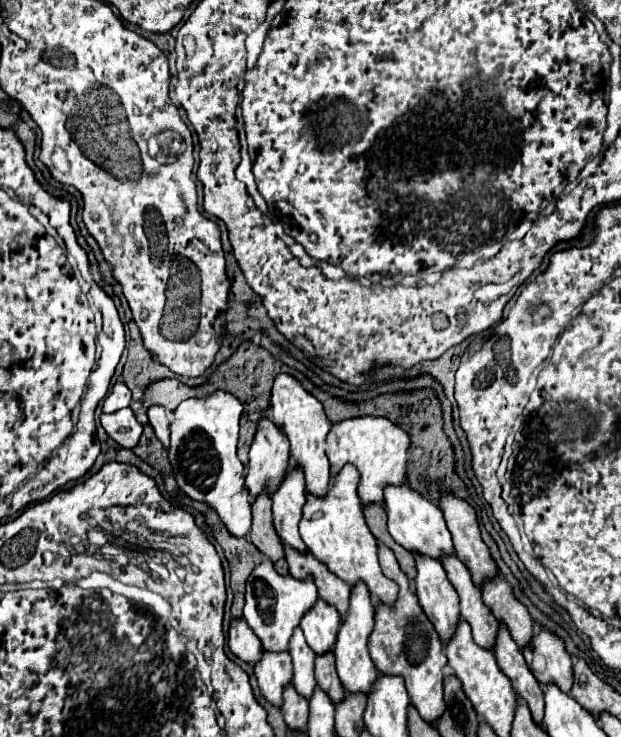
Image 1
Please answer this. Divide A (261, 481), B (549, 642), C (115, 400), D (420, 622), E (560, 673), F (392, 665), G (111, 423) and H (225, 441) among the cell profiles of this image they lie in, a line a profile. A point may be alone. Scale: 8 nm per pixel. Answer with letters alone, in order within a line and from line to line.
A
B E
C
D F
G
H

